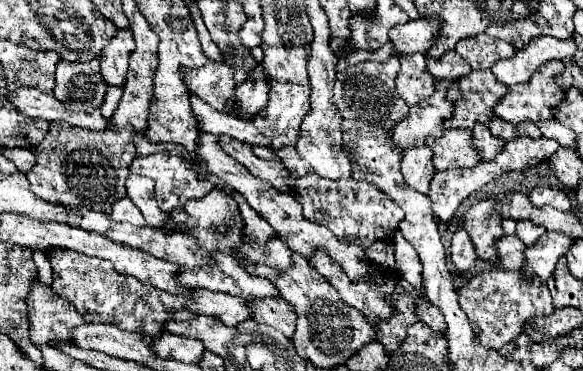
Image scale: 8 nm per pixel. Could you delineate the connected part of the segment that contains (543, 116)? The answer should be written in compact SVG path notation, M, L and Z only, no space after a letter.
M553 60L541 66L529 82L509 86L507 94L493 106L493 114L503 120L517 124L525 120L547 120L553 118L551 108L563 98L563 90L555 84L555 76L563 72L563 62Z

